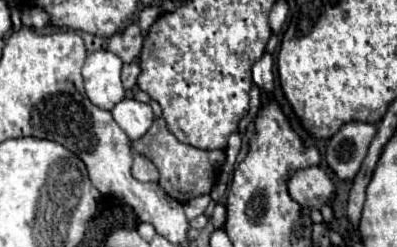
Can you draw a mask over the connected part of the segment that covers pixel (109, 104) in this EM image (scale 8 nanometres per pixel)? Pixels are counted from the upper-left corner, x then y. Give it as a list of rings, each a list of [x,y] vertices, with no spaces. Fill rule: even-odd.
[[[109,50],[87,54],[87,60],[83,64],[85,94],[95,106],[111,110],[125,98],[121,84],[121,66],[121,58]]]

